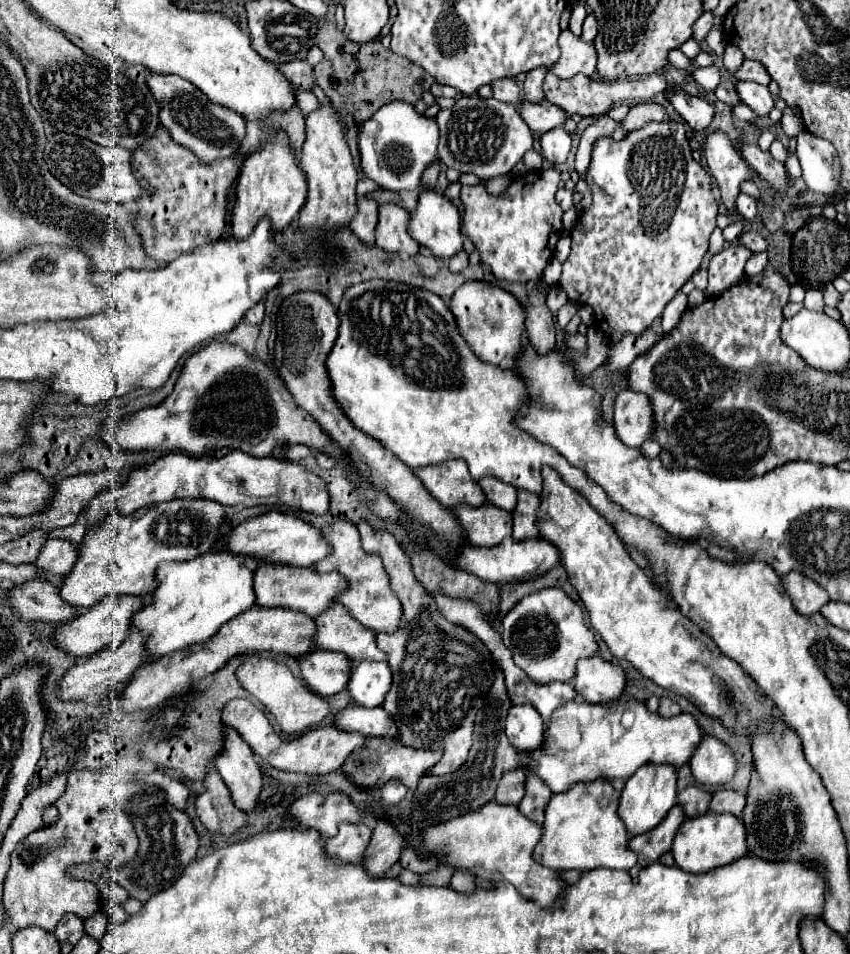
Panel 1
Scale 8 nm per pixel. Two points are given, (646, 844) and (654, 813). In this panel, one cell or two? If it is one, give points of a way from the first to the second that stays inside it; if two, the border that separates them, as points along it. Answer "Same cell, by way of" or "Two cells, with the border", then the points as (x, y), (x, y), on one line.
Two cells, with the border (631, 837), (643, 835), (649, 833), (650, 831), (653, 831), (666, 818), (666, 815), (669, 814), (670, 809), (675, 804), (677, 804)

